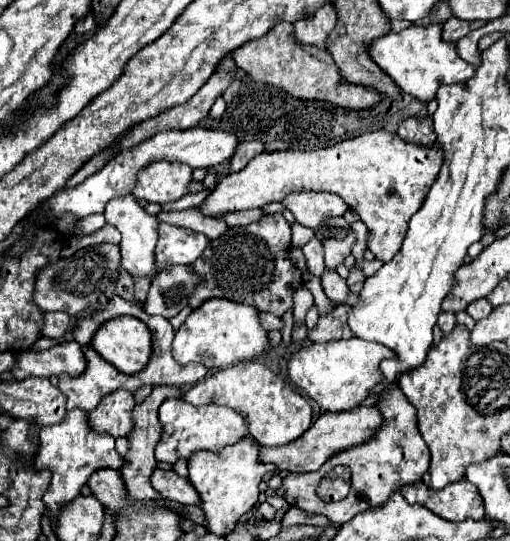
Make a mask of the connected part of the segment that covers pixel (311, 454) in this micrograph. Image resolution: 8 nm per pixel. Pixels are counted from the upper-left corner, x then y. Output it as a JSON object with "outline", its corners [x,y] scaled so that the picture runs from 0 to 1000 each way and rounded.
{"outline":[[[704,752],[704,756],[688,756],[688,760],[665,760],[665,763],[641,760],[586,811],[578,811],[563,823],[551,823],[551,826],[512,826],[508,852],[535,856],[543,867],[555,867],[567,874],[622,871],[653,837],[665,837],[673,830],[716,819],[720,808],[739,800],[747,782],[751,782],[751,771],[747,771],[743,756],[735,756],[735,752]]]}

